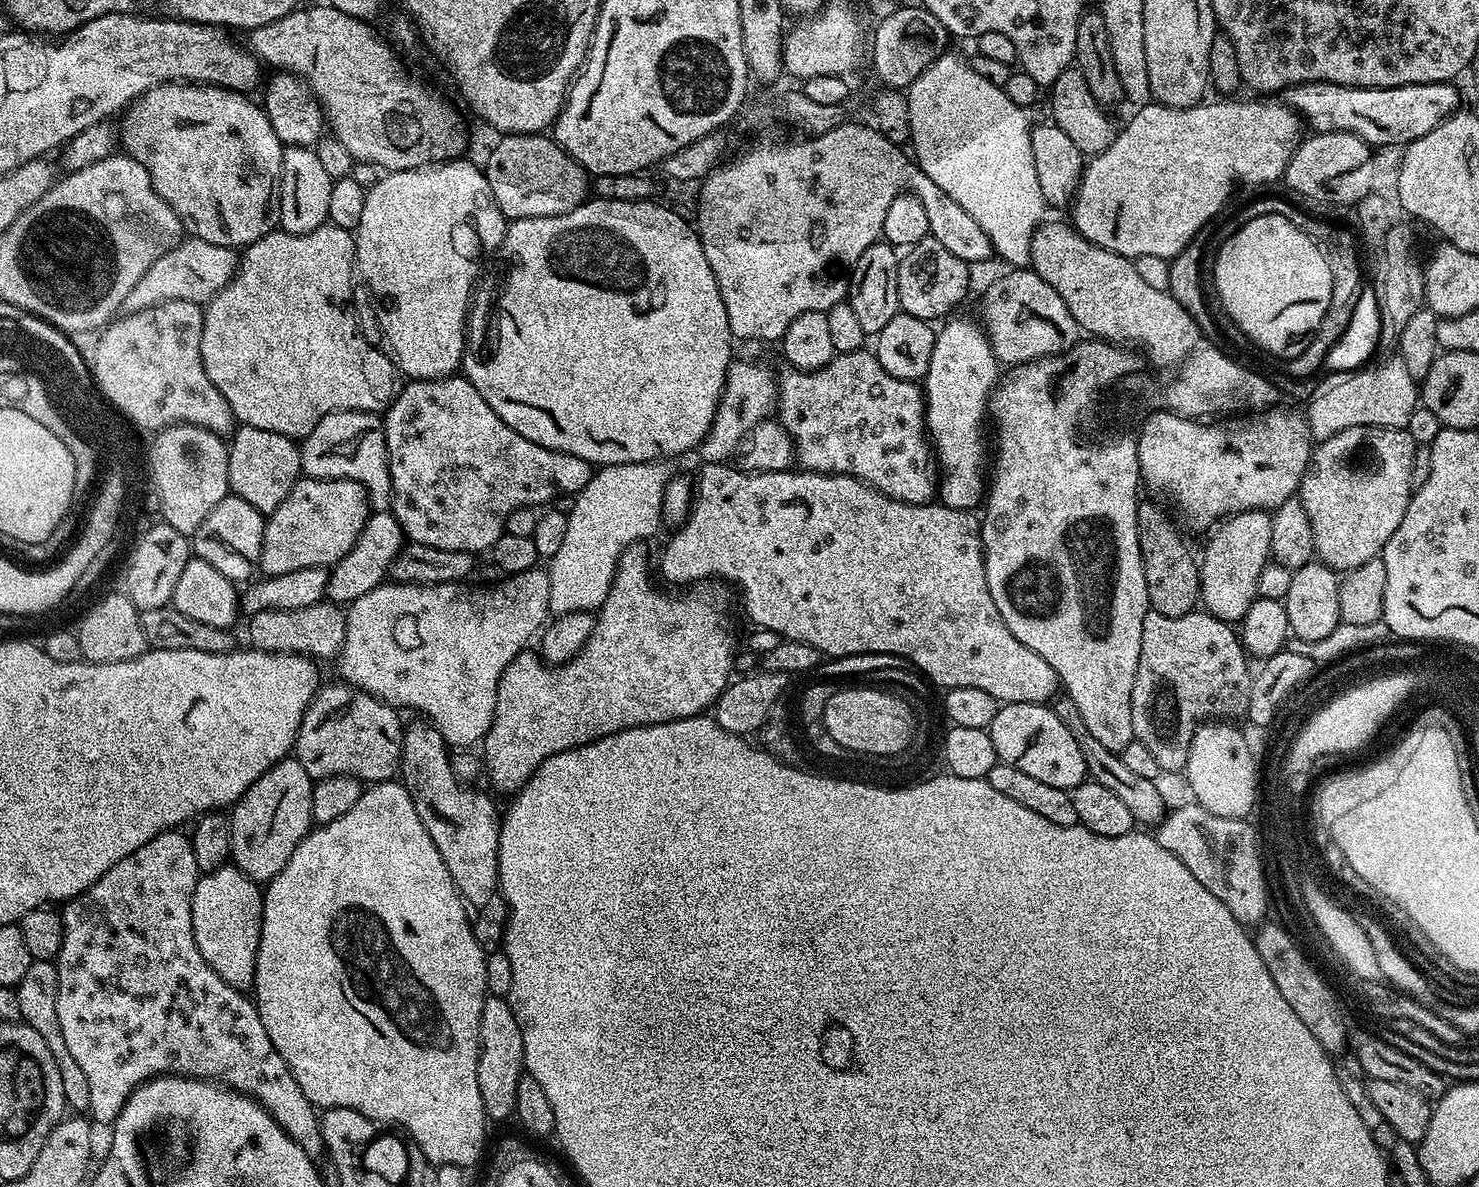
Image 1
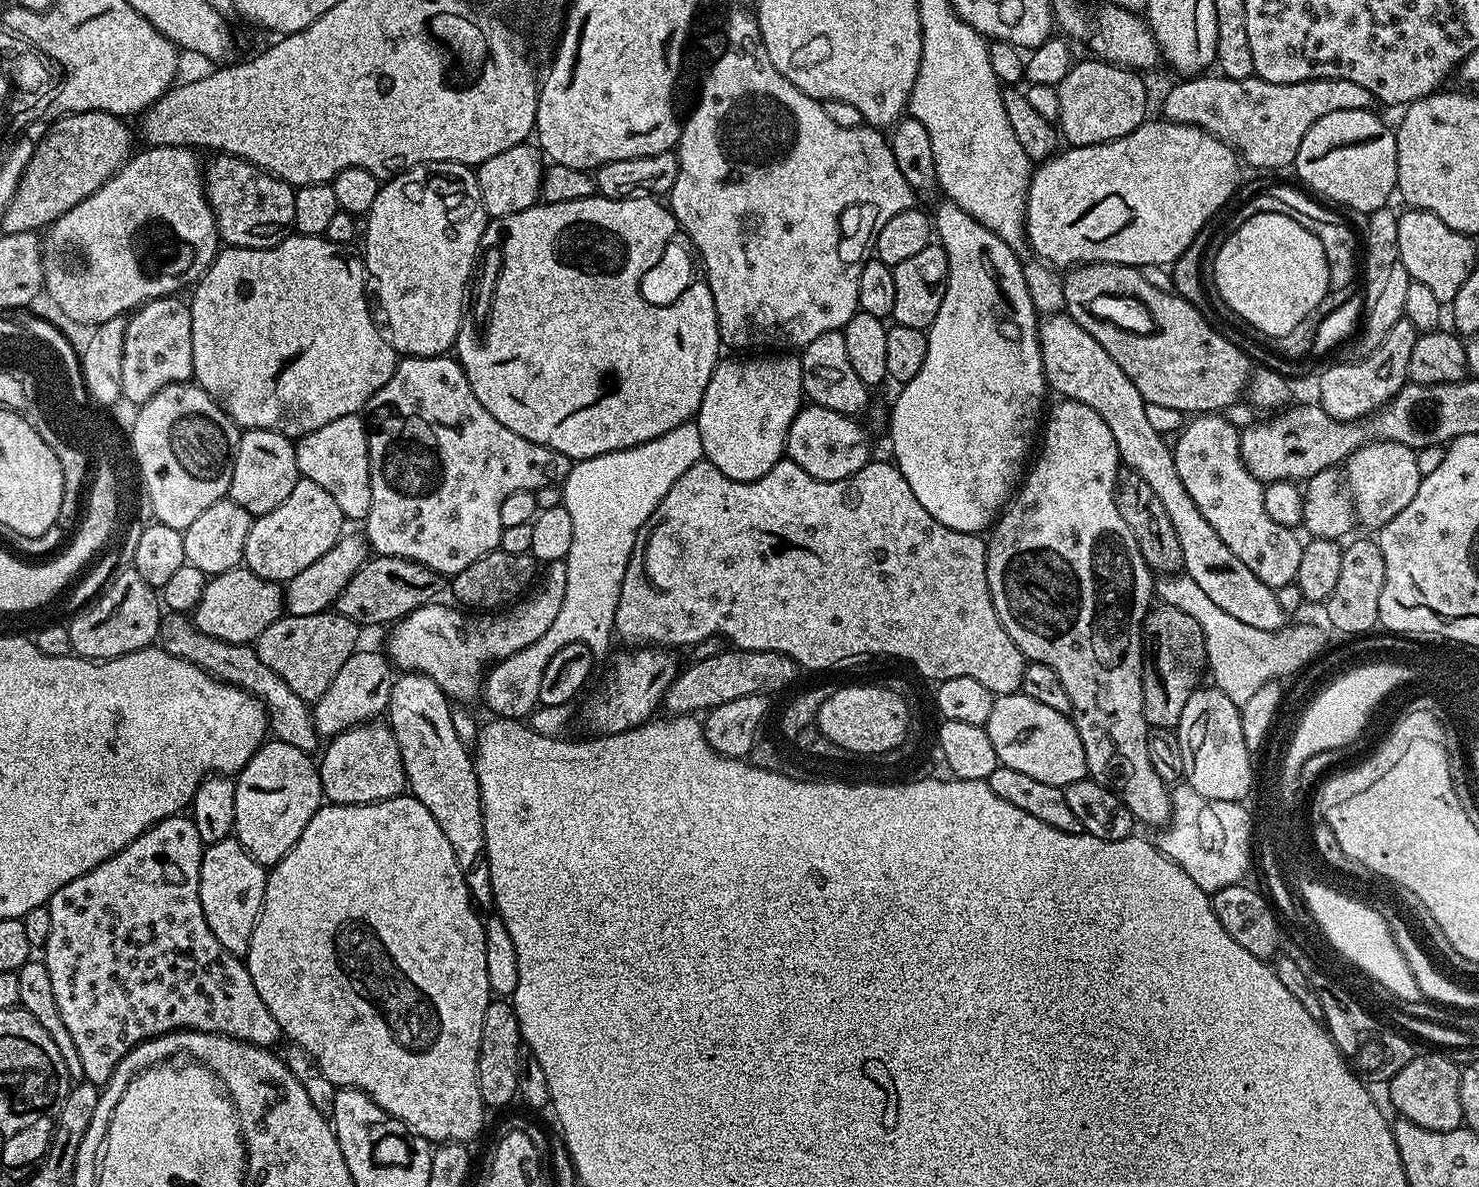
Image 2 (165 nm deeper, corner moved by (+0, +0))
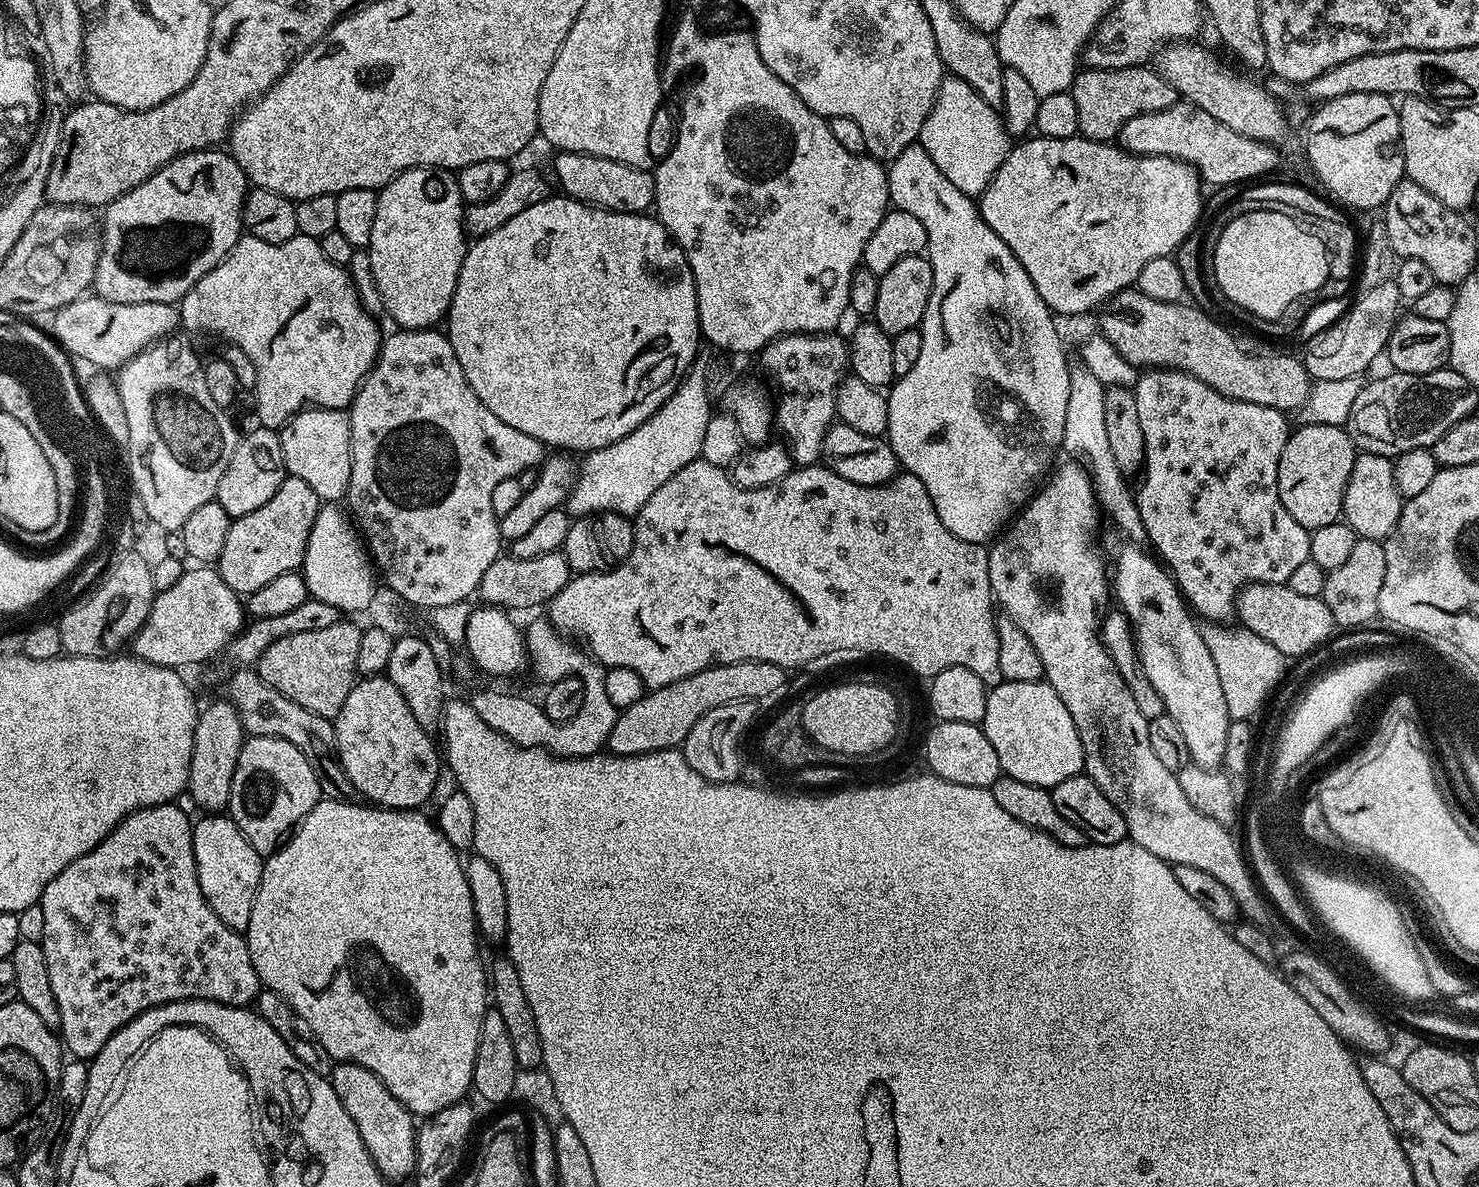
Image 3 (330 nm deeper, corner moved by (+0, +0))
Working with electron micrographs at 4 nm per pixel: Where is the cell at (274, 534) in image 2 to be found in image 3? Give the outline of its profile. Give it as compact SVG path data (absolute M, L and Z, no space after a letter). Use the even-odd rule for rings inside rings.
M288 475L266 506L232 521L218 561L222 582L246 598L254 590L262 590L272 579L297 571L303 565L310 530L321 507L318 494L302 478Z

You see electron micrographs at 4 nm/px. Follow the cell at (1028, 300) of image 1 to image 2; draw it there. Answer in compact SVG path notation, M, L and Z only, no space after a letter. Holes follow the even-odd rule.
M1067 314L1045 315L1039 321L1038 331L1047 387L1051 391L1053 388L1057 397L1077 400L1102 414L1102 422L1106 422L1110 434L1114 434L1121 465L1139 474L1166 509L1174 534L1178 534L1178 543L1182 545L1183 575L1194 578L1206 598L1211 598L1221 610L1226 610L1226 614L1238 618L1238 622L1271 632L1285 627L1286 613L1278 606L1276 589L1266 586L1266 582L1218 538L1218 530L1202 518L1198 506L1194 506L1194 500L1186 494L1186 486L1182 486L1182 478L1178 478L1172 448L1164 445L1159 430L1148 417L1149 405L1144 403L1142 394L1138 394L1138 386L1126 378L1122 366L1118 366L1118 362L1114 362L1114 358L1110 358L1110 354L1106 354L1106 350L1102 350L1102 346Z

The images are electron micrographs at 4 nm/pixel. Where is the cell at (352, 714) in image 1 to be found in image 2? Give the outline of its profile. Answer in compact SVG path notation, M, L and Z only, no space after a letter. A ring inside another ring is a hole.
M383 651L353 652L350 658L346 658L342 670L338 670L334 682L330 682L330 690L326 690L326 694L322 694L322 698L315 701L312 720L316 723L317 732L321 737L331 738L356 724L375 721L379 712L380 715L387 713L393 679L393 665Z

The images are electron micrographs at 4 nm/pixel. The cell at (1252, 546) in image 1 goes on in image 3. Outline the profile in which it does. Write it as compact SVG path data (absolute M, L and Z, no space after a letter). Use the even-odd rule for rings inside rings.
M1301 423L1300 429L1293 431L1288 437L1286 446L1278 458L1278 498L1282 498L1282 506L1290 513L1290 518L1309 530L1330 526L1341 519L1344 510L1344 491L1350 478L1350 470L1354 466L1358 449L1348 437L1347 427L1326 426L1325 424Z

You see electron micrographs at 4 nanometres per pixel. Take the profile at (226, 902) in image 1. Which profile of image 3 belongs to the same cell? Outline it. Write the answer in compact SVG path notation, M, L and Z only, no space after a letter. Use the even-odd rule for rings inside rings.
M204 814L201 817L201 820L197 819L192 826L198 886L202 886L202 894L206 898L210 910L214 910L214 914L218 914L218 918L222 918L222 922L226 922L226 926L230 926L241 934L247 933L250 926L250 910L254 910L254 894L258 894L258 882L262 878L264 860L254 850L254 846L250 846L250 842L246 842L242 830L238 830L238 826L232 821L231 816Z

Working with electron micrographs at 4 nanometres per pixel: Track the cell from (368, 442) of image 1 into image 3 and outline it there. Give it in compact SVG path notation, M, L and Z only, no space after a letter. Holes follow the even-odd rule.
M307 407L285 422L279 429L282 458L286 458L288 475L302 478L322 502L340 502L350 486L352 439L348 412L339 408Z

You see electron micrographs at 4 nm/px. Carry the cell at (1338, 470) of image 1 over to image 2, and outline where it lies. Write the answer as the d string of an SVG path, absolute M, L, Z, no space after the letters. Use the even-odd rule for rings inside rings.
M1369 440L1346 461L1346 483L1348 492L1352 495L1352 506L1356 509L1357 521L1368 528L1379 530L1390 522L1390 518L1398 518L1414 494L1418 494L1421 482L1418 462L1416 461L1417 449L1402 446L1402 442L1389 440Z

